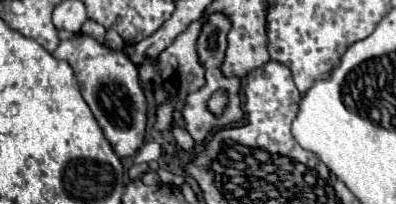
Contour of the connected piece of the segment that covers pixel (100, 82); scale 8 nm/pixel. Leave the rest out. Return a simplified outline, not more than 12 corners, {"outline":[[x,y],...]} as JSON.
{"outline":[[84,34],[54,58],[72,66],[114,152],[144,142],[138,68]]}

